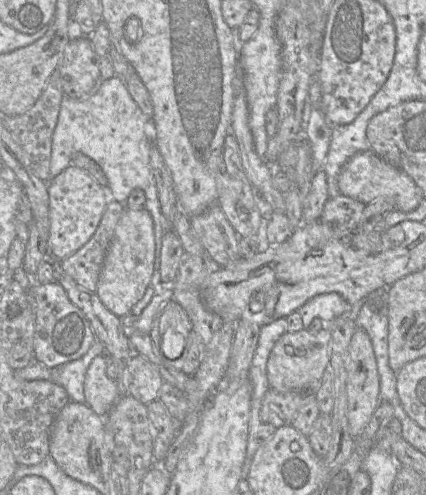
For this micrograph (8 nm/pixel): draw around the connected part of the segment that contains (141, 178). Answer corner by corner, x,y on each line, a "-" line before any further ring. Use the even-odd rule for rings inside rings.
119,76
98,81
98,86
82,100
63,95
58,121
52,135
50,178
60,174
72,163
73,154
78,152
93,159
104,172
108,181
108,195
111,199
125,203
131,191
139,188
145,193
145,209
151,214
154,224
155,259
160,259
162,236
166,228
162,216
158,191
150,165
150,149
152,145
151,123
131,97
125,81

